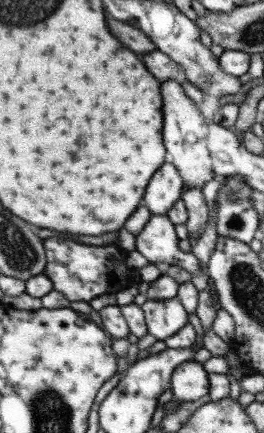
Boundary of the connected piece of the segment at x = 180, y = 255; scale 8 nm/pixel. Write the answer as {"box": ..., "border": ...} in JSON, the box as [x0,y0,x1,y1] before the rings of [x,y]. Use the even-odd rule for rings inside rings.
{"box":[135,214,200,275],"border":[[[151,214],[149,222],[136,236],[135,250],[150,264],[178,266],[191,275],[198,274],[200,263],[192,252],[186,253],[178,248],[174,226],[167,215]]]}

